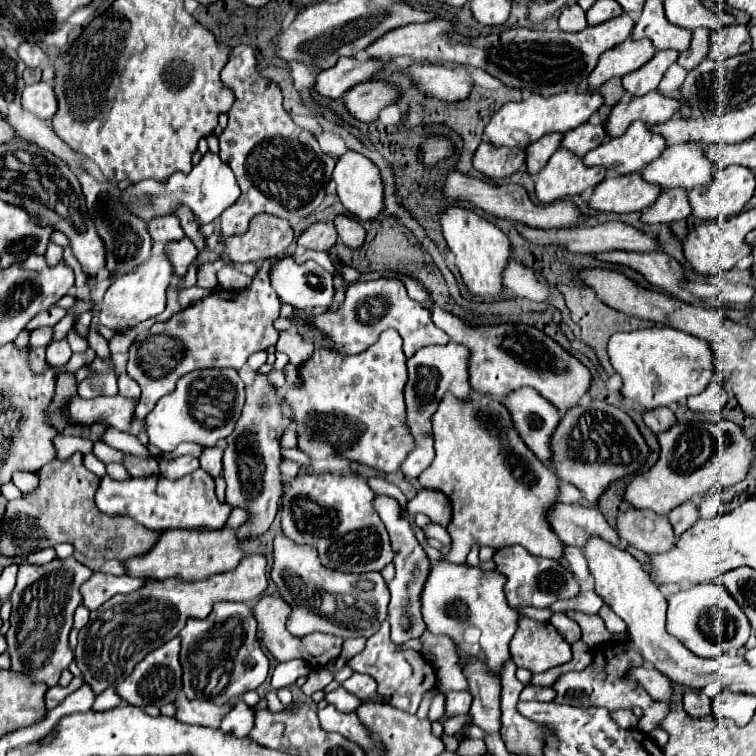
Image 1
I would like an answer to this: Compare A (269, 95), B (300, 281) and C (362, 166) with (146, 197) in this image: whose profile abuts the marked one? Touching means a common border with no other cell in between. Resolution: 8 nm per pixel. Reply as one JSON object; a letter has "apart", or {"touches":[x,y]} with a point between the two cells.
{"A":{"touches":[236,182]},"B":"apart","C":"apart"}

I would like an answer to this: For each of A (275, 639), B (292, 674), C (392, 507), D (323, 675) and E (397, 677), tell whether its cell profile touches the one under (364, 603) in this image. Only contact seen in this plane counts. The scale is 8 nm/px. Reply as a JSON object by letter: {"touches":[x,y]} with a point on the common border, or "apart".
{"A":{"touches":[306,633]},"B":"apart","C":{"touches":[389,601]},"D":"apart","E":{"touches":[377,630]}}

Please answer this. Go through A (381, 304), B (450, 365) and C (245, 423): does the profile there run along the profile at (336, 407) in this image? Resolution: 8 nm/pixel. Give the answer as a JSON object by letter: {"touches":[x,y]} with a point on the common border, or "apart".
{"A":{"touches":[370,345]},"B":{"touches":[406,416]},"C":{"touches":[289,407]}}

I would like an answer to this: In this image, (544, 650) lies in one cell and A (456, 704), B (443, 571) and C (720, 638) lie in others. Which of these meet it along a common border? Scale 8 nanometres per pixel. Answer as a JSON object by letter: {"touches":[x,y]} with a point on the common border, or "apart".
{"A":"apart","B":{"touches":[512,638]},"C":"apart"}

